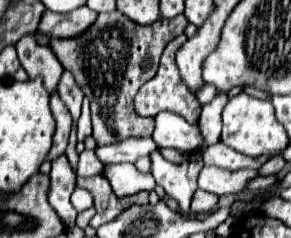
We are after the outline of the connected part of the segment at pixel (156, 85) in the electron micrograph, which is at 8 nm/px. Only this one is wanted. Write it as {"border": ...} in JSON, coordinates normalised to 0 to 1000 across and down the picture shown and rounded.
{"border":[[[639,143],[625,151],[605,151],[598,168],[577,176],[577,193],[567,197],[550,248],[550,273],[543,311],[502,353],[502,370],[481,378],[481,395],[460,412],[460,445],[467,445],[467,471],[481,487],[536,487],[543,471],[557,462],[584,462],[584,471],[605,471],[619,487],[632,487],[646,513],[680,513],[680,487],[687,487],[687,429],[674,420],[674,403],[660,387],[646,387],[646,370],[625,353],[619,336],[619,311],[612,311],[612,286],[605,286],[605,261],[598,261],[598,227],[605,210],[639,176]]]}

